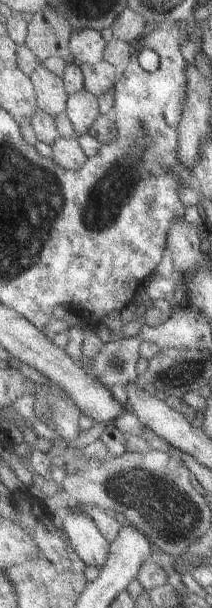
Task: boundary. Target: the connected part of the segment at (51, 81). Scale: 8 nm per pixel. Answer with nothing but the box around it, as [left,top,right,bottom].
[31,65,71,117]

